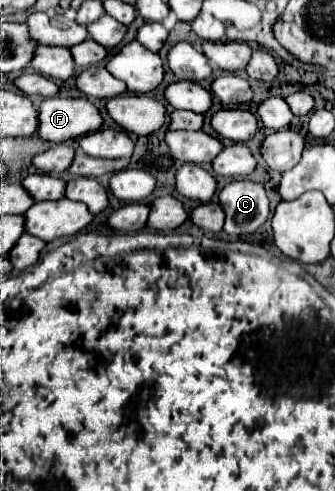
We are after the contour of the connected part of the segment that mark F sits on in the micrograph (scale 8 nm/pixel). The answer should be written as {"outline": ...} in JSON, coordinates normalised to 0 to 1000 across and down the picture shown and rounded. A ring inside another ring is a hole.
{"outline":[[[134,200],[116,212],[116,281],[140,289],[194,289],[301,257],[296,224],[260,200]]]}

